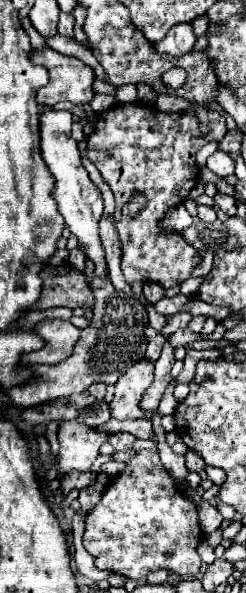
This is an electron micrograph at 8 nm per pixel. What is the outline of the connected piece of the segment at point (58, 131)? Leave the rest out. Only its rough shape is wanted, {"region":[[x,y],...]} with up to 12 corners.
{"region":[[44,109],[52,197],[96,275],[108,277],[100,189],[82,167],[72,113]]}

